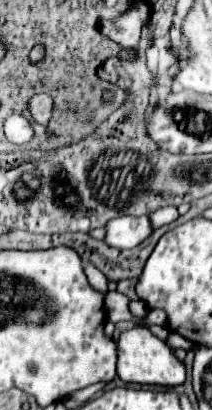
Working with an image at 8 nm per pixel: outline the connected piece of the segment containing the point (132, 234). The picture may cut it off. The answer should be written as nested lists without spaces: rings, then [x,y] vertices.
[[[123,214],[123,218],[113,218],[105,226],[105,244],[113,248],[135,248],[141,244],[149,234],[153,232],[147,216],[129,216]]]

